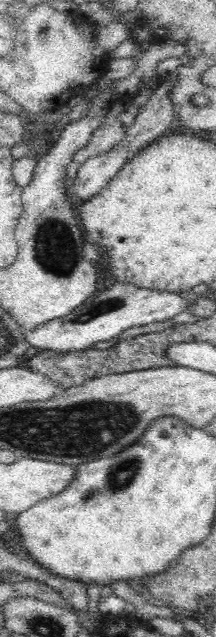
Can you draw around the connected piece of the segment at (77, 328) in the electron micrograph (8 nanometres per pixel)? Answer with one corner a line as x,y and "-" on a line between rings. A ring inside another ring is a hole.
115,284
111,290
105,290
102,295
95,297
91,304
85,302
81,308
61,318
49,320
35,330
25,330
25,339
30,346
51,350
54,354
84,351
91,349
96,342
111,340
133,326
171,320
173,316
186,312
193,299
193,294
187,298
175,291
139,288
134,284

